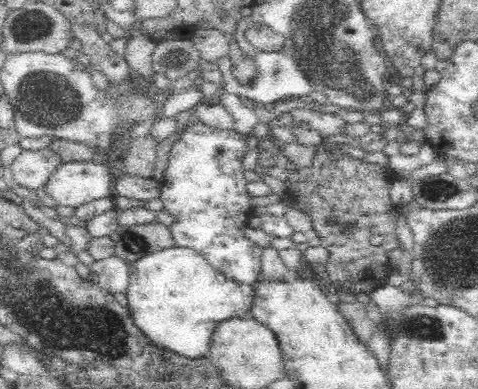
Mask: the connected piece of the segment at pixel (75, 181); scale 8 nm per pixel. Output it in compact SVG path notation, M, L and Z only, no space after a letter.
M103 163L62 164L47 185L47 194L57 204L78 208L92 200L114 197L114 179Z

